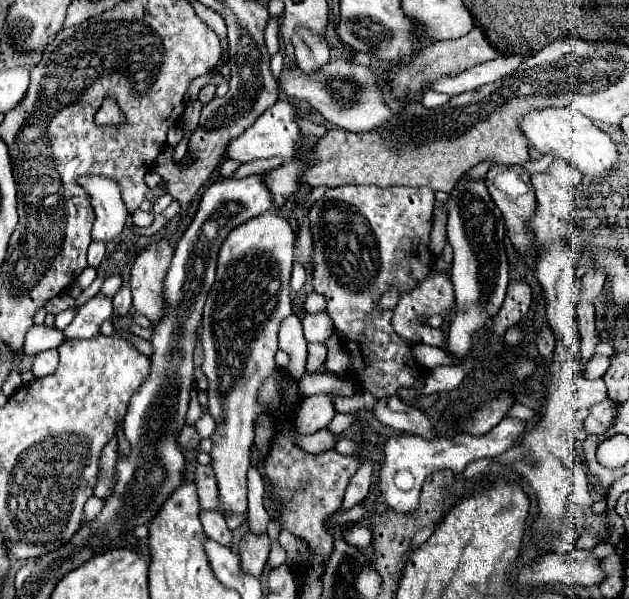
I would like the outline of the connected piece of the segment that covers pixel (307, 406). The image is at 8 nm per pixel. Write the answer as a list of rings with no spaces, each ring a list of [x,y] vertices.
[[[325,393],[311,395],[311,397],[303,399],[299,413],[295,415],[295,427],[303,435],[309,435],[309,433],[315,433],[315,431],[327,427],[333,417],[335,417],[333,397],[325,395]]]

